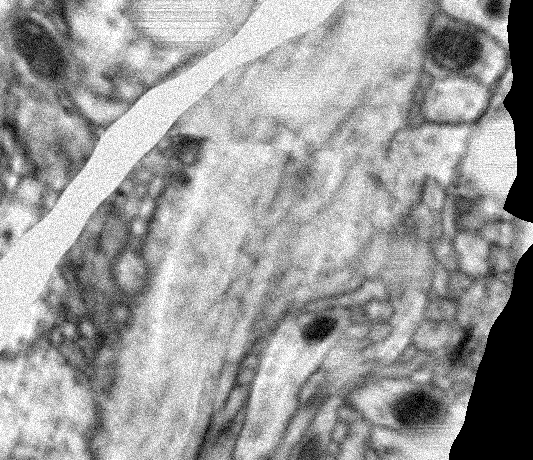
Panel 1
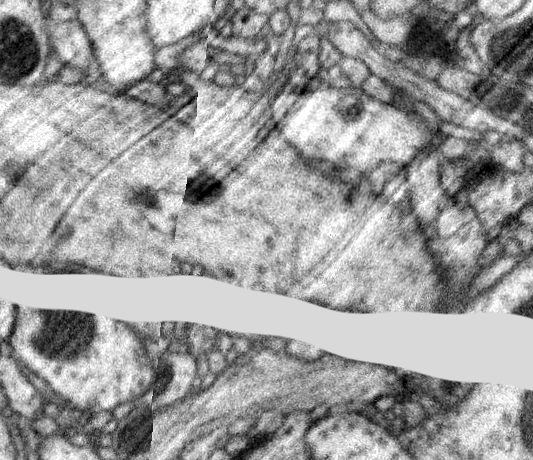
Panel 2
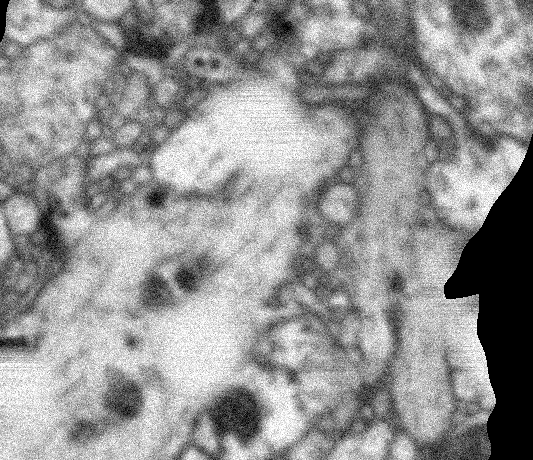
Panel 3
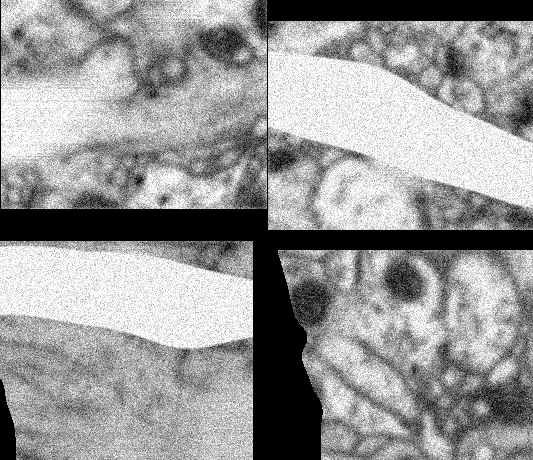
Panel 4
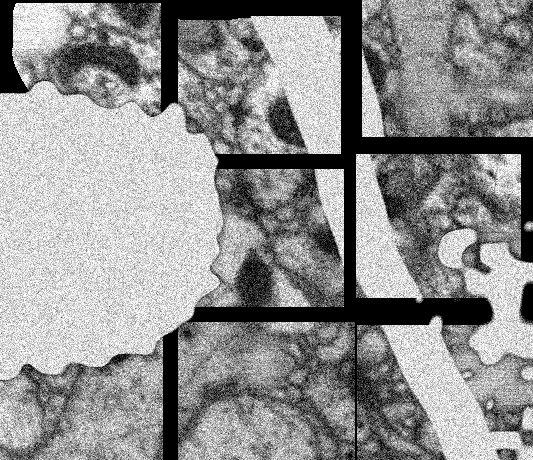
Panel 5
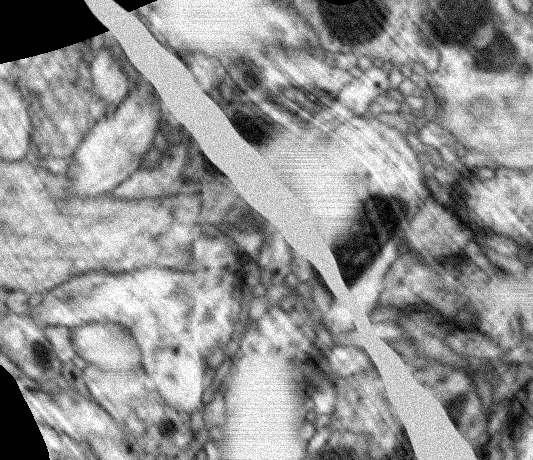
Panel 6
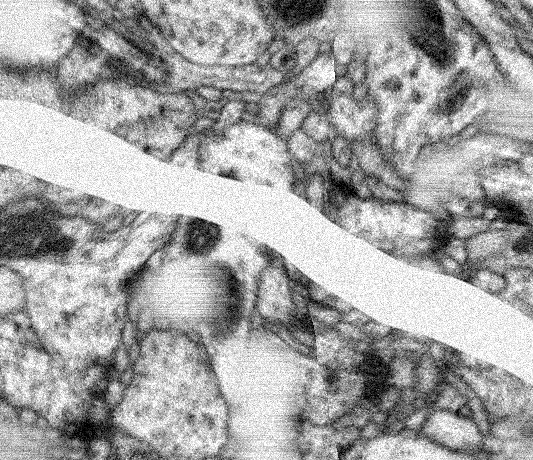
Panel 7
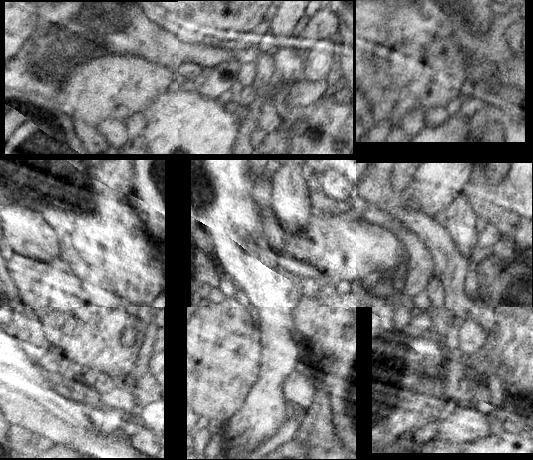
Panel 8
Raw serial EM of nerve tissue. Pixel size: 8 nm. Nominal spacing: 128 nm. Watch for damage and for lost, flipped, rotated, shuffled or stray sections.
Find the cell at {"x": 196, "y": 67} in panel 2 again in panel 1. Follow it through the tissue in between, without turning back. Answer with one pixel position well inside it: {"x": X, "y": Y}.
{"x": 471, "y": 252}

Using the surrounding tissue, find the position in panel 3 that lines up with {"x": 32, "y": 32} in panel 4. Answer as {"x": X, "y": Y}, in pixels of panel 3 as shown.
{"x": 263, "y": 244}

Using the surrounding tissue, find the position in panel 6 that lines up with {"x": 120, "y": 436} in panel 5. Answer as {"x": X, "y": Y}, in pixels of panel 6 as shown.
{"x": 144, "y": 242}

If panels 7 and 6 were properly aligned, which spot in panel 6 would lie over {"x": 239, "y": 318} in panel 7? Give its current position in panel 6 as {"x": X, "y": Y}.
{"x": 379, "y": 245}

